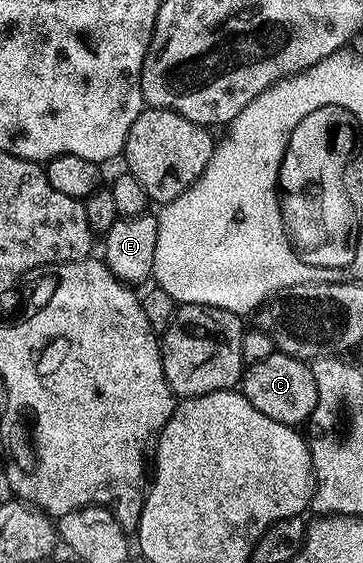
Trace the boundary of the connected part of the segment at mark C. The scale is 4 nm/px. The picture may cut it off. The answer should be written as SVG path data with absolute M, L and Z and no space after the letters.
M273 350L266 361L247 364L242 376L242 394L248 398L250 405L254 405L254 409L258 409L258 413L266 413L270 421L299 428L312 418L318 401L318 385L314 385L314 373L305 360Z

